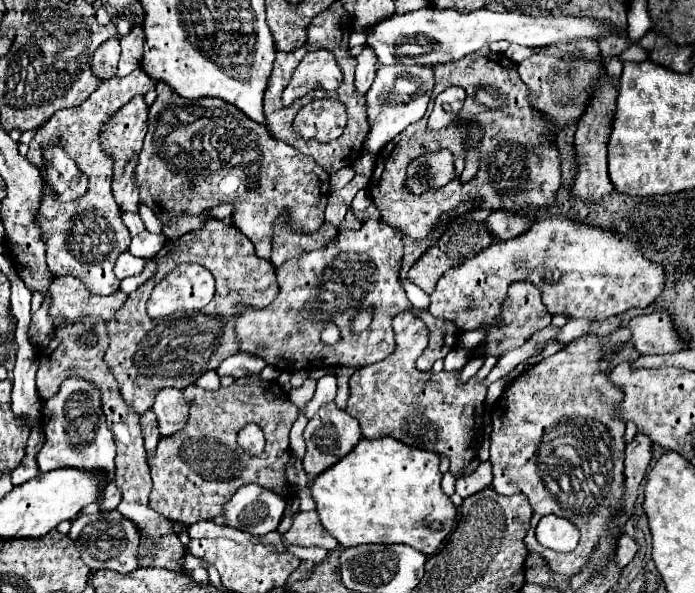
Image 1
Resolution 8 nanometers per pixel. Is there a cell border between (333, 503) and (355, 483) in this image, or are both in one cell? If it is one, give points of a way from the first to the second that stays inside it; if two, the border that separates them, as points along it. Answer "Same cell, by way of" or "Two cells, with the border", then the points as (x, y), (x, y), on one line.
Same cell, by way of (340, 488)

